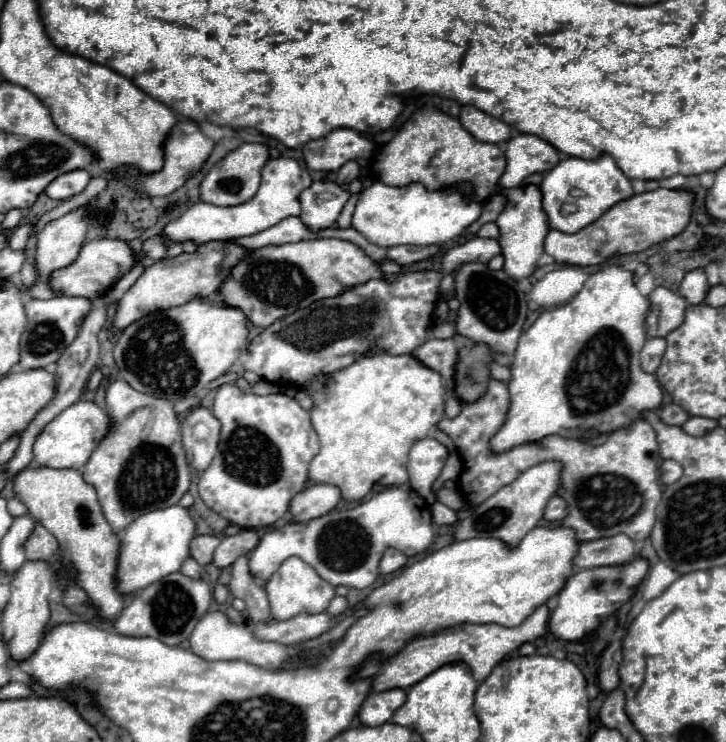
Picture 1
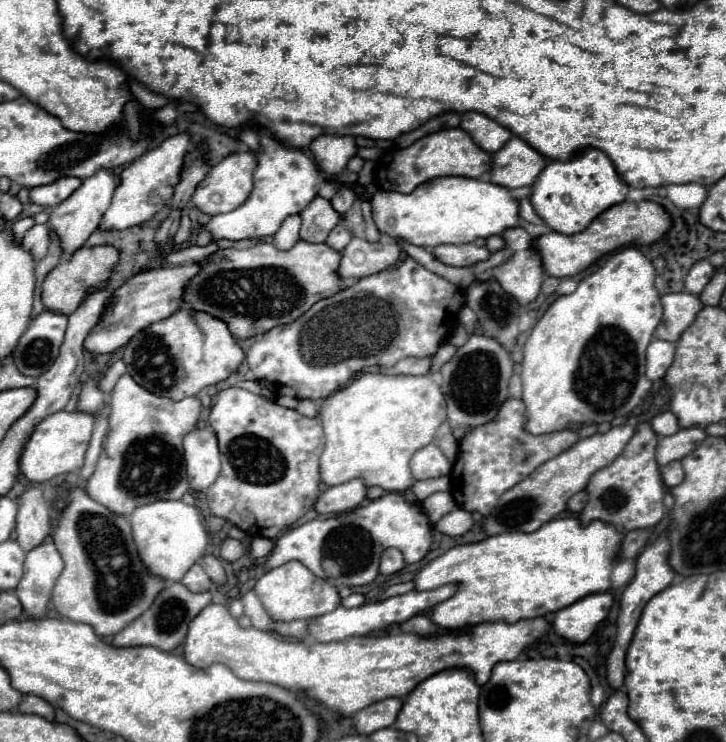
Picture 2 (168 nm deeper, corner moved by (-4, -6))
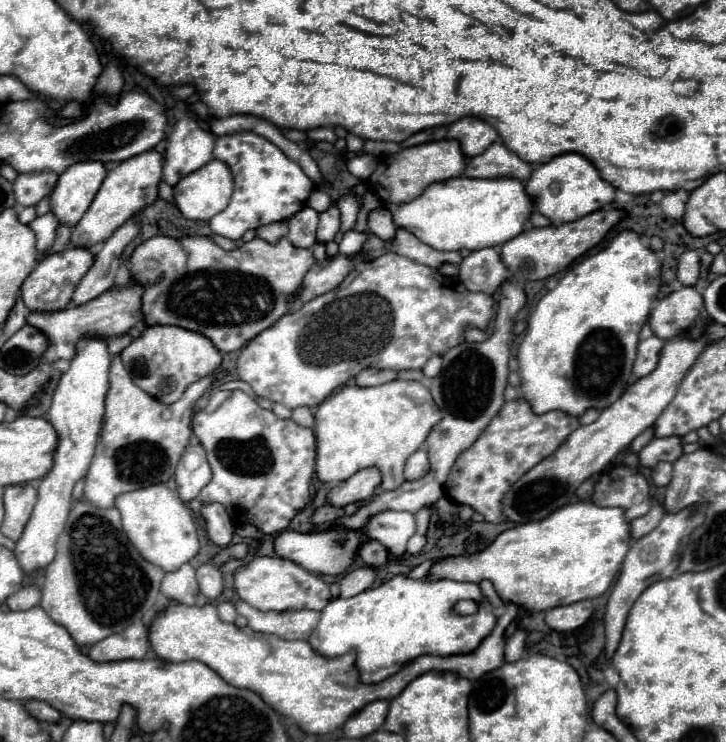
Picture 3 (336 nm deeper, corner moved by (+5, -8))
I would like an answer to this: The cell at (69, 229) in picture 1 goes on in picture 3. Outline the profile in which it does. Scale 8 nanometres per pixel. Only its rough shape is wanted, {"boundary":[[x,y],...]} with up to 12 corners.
{"boundary":[[77,162],[59,176],[51,210],[81,220],[105,176],[103,162]]}

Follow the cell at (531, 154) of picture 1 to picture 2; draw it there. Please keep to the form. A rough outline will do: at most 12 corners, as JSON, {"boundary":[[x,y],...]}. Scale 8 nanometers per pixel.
{"boundary":[[522,138],[492,158],[492,182],[532,186],[548,160]]}

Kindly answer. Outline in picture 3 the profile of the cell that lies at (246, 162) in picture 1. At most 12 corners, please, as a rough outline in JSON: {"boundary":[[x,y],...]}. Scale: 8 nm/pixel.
{"boundary":[[211,160],[173,186],[191,220],[209,220],[229,204],[233,174]]}

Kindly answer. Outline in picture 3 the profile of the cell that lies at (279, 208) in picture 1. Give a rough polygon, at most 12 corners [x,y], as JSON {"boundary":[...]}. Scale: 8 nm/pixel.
{"boundary":[[255,132],[219,136],[235,192],[209,220],[239,240],[289,220],[315,188]]}

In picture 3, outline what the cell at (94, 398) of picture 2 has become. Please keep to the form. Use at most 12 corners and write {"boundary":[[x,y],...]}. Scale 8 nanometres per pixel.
{"boundary":[[85,336],[49,408],[59,440],[15,554],[49,566],[71,490],[93,460],[107,340]]}

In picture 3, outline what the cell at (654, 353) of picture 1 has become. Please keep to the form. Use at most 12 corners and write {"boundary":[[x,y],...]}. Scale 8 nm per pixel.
{"boundary":[[657,336],[639,342],[633,374],[655,370],[663,340]]}

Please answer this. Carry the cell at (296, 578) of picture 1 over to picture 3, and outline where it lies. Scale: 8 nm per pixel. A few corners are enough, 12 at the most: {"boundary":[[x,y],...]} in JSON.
{"boundary":[[257,556],[233,572],[257,610],[323,610],[327,582],[299,564]]}

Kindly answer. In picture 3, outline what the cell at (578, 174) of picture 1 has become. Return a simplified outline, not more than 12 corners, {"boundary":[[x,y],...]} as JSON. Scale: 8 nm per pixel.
{"boundary":[[581,154],[539,164],[525,186],[555,226],[615,200]]}

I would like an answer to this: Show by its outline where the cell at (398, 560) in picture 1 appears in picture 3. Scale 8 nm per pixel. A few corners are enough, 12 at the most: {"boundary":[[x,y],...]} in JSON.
{"boundary":[[377,540],[359,548],[359,558],[375,568],[387,564],[387,548]]}

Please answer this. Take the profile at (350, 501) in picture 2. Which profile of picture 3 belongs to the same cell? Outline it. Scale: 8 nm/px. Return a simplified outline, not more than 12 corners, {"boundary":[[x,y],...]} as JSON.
{"boundary":[[365,468],[331,488],[339,508],[365,502],[381,486],[381,472]]}

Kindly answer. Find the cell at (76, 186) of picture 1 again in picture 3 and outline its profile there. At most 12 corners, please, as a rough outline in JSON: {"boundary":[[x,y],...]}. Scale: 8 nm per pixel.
{"boundary":[[55,172],[19,174],[17,204],[35,206],[57,184]]}

